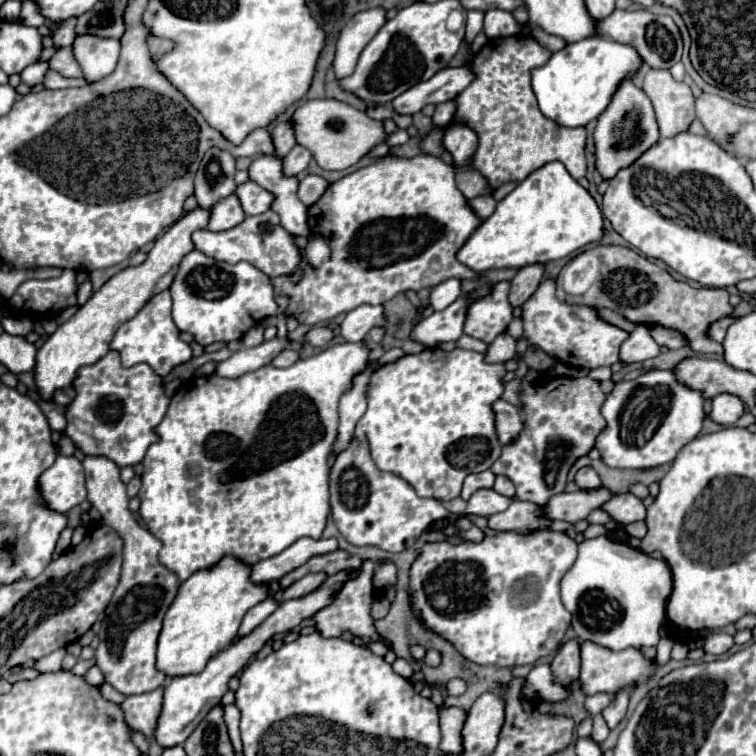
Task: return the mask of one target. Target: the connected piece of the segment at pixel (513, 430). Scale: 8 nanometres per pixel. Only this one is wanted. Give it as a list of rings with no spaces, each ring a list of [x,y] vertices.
[[[497,399],[493,405],[491,405],[493,413],[495,413],[495,431],[497,431],[497,437],[501,441],[501,445],[505,443],[511,443],[519,429],[523,427],[523,421],[521,421],[521,415],[519,415],[519,409],[503,399]]]

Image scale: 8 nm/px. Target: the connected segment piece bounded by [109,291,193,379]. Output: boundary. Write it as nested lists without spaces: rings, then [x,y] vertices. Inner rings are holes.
[[[161,291],[157,295],[153,295],[139,311],[133,319],[125,321],[115,337],[111,339],[109,347],[113,351],[117,351],[121,355],[121,365],[123,367],[133,367],[137,363],[149,363],[149,367],[159,375],[159,377],[167,377],[177,365],[181,363],[187,363],[191,357],[193,357],[193,351],[189,347],[189,343],[185,343],[181,337],[179,337],[179,327],[173,323],[173,317],[171,317],[171,305],[173,305],[173,299],[171,299],[171,293],[169,291]]]

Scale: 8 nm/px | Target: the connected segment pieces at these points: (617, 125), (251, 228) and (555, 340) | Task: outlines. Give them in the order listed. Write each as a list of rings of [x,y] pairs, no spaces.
[[[625,77],[617,91],[611,97],[609,107],[599,115],[597,127],[593,133],[593,145],[595,145],[595,169],[601,175],[601,179],[609,181],[613,179],[621,169],[631,167],[647,149],[655,147],[661,141],[659,125],[655,119],[655,109],[651,99],[645,95],[643,89],[639,89],[631,77]]]
[[[275,211],[245,217],[243,223],[219,233],[213,233],[209,229],[199,229],[193,233],[193,245],[197,251],[217,261],[227,261],[227,263],[247,261],[259,271],[263,271],[265,275],[287,275],[291,273],[291,269],[295,269],[301,263],[299,253],[293,245],[293,237],[285,233],[285,229],[279,225],[279,215]]]
[[[543,279],[537,291],[521,305],[523,337],[529,345],[539,347],[549,357],[571,365],[579,373],[589,373],[599,367],[613,367],[619,363],[619,347],[629,337],[627,331],[603,321],[597,307],[571,305],[555,295],[555,279]]]

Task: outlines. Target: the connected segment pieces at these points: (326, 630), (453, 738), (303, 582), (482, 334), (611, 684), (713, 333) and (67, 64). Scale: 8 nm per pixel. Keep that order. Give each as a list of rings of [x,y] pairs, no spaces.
[[[365,563],[359,569],[359,575],[353,577],[343,591],[339,593],[337,601],[333,605],[329,605],[327,609],[319,611],[313,619],[317,621],[317,633],[323,637],[339,637],[343,631],[351,631],[355,637],[363,637],[363,639],[371,639],[371,641],[381,641],[391,649],[391,643],[387,639],[381,639],[381,635],[375,631],[373,619],[369,615],[369,605],[371,605],[371,595],[373,595],[373,587],[371,587],[371,569],[375,567],[375,563]]]
[[[443,707],[439,709],[439,719],[441,719],[441,745],[439,749],[443,753],[463,753],[463,739],[461,731],[467,719],[467,713],[459,707]]]
[[[321,571],[321,573],[307,573],[303,579],[295,581],[295,583],[293,583],[291,587],[287,587],[285,591],[275,593],[275,597],[277,597],[277,601],[299,599],[299,597],[303,597],[303,595],[315,591],[315,589],[325,581],[325,577],[327,577],[327,573],[323,573],[323,571]]]
[[[501,281],[495,285],[495,293],[491,293],[487,301],[475,301],[467,311],[465,333],[485,343],[491,343],[499,333],[503,333],[513,319],[513,307],[507,301],[507,293],[509,283]]]
[[[581,641],[579,651],[581,651],[581,673],[577,679],[577,689],[583,691],[585,695],[617,693],[627,685],[647,681],[657,671],[657,665],[647,665],[647,661],[639,657],[639,649],[625,649],[619,653],[611,653],[611,649],[603,649],[601,645],[591,645],[591,641]]]
[[[725,317],[725,319],[715,321],[715,323],[709,325],[709,329],[707,329],[707,337],[713,339],[713,341],[723,341],[723,333],[727,331],[727,327],[729,327],[733,321],[735,321],[735,319],[731,319],[731,317]]]
[[[73,47],[57,49],[57,53],[49,59],[49,67],[59,71],[63,77],[83,77],[79,63],[73,57]]]

